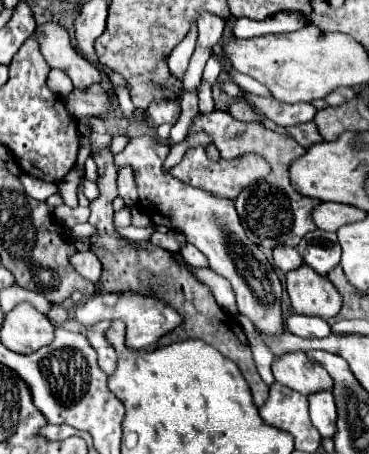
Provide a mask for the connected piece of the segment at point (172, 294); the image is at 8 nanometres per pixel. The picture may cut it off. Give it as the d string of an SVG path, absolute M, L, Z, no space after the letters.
M110 149L102 151L100 155L94 157L98 171L100 171L100 179L98 179L98 187L100 187L100 197L96 201L90 203L92 215L88 219L90 225L96 227L96 235L90 237L90 249L92 253L96 253L96 257L102 263L102 277L100 277L100 289L104 293L138 293L142 297L156 297L160 301L164 301L166 305L170 305L172 309L176 309L182 317L182 323L172 329L170 333L166 333L164 337L158 339L158 347L160 345L170 345L176 341L184 341L184 339L202 339L208 345L216 347L224 357L232 359L246 383L250 385L252 391L252 399L254 405L260 407L268 395L268 385L262 381L262 377L256 371L256 363L252 357L252 351L248 347L246 335L240 327L240 323L236 321L236 317L228 315L214 299L214 295L210 293L210 289L206 285L202 285L200 281L196 281L182 265L178 265L174 261L174 257L170 255L170 251L160 249L156 245L152 245L150 241L130 241L124 239L122 235L116 233L114 229L114 209L112 209L112 201L118 197L118 187L116 187L116 167L114 167L114 155L110 153Z

